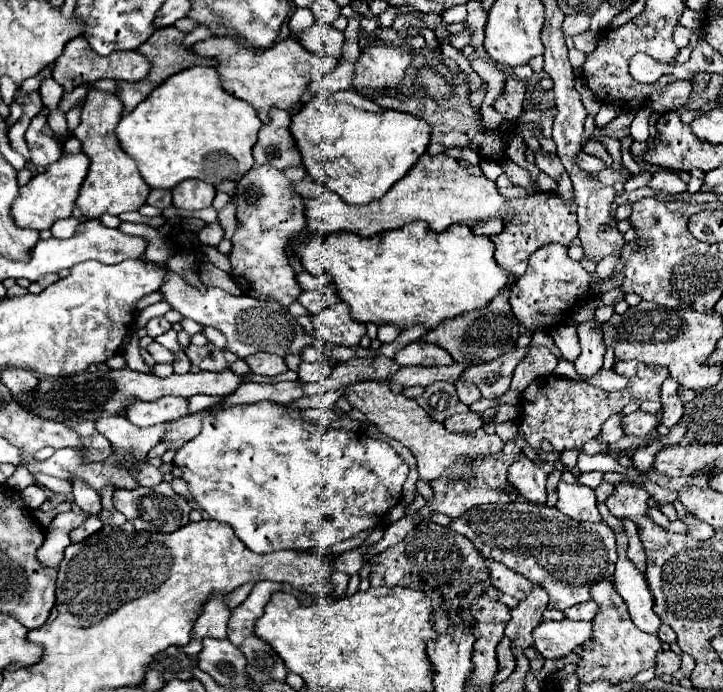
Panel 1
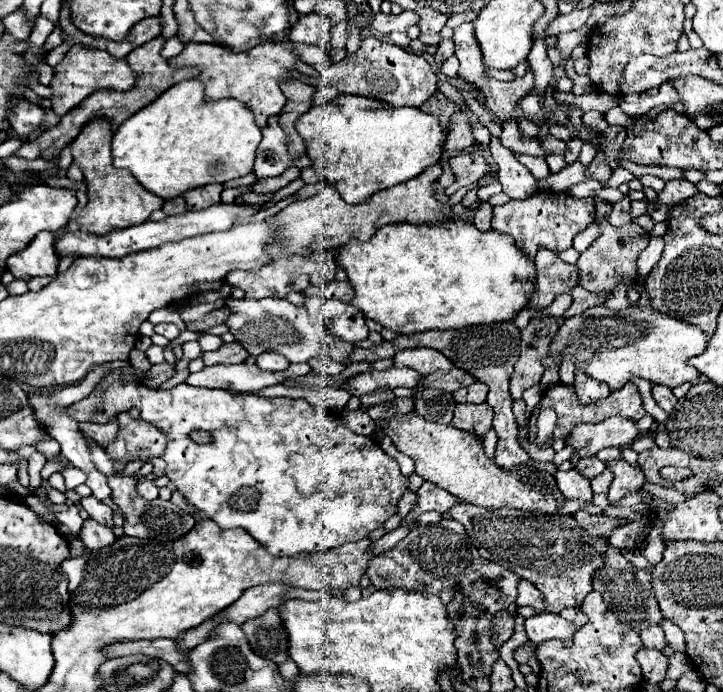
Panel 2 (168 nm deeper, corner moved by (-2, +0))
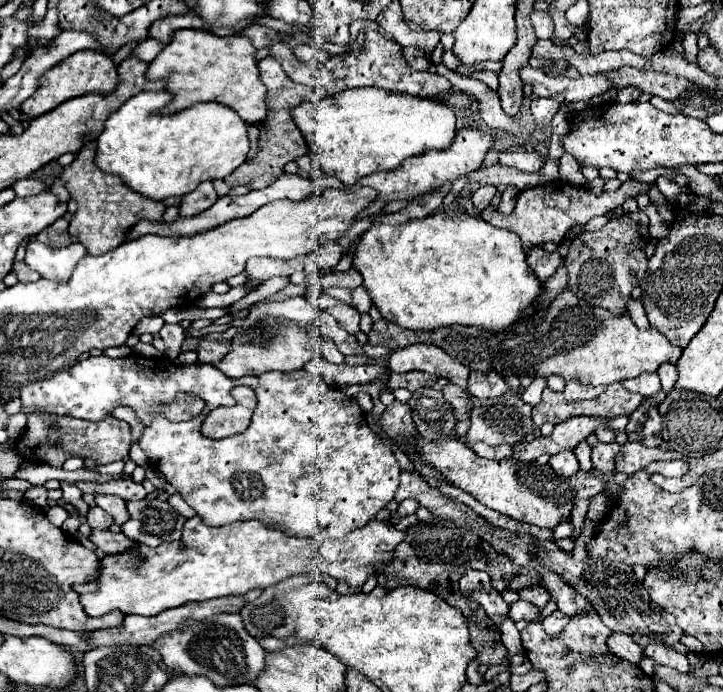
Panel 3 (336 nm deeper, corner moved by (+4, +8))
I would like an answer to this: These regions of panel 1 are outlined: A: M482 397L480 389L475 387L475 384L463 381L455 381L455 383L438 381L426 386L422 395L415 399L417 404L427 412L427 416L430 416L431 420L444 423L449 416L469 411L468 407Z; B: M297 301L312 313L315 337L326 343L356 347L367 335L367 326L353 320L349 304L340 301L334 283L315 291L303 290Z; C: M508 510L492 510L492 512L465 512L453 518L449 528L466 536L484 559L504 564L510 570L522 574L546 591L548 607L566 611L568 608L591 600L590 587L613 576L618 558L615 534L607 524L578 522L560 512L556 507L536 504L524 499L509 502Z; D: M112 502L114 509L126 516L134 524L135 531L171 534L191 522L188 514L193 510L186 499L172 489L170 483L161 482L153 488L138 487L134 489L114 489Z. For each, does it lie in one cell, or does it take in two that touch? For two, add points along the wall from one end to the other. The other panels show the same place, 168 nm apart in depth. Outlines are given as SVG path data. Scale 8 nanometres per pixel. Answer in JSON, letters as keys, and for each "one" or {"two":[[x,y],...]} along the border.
{"A":{"two":[[455,383],[454,387],[458,399],[468,406]]},"B":{"two":[[339,301],[324,307],[313,315]]},"C":"one","D":"one"}

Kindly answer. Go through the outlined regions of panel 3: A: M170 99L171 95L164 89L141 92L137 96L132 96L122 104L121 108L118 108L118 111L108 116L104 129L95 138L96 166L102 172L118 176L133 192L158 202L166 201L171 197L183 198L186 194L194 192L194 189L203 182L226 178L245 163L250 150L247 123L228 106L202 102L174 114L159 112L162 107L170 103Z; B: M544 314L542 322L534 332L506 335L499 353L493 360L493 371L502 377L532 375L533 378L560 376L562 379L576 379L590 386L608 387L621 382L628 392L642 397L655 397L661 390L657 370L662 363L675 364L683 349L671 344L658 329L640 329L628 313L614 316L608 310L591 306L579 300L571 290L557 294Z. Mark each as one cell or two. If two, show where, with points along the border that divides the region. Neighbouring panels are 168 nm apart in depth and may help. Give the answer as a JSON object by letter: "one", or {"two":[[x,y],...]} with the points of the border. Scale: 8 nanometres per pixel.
{"A":"one","B":{"two":[[656,372],[644,372],[620,381]]}}

